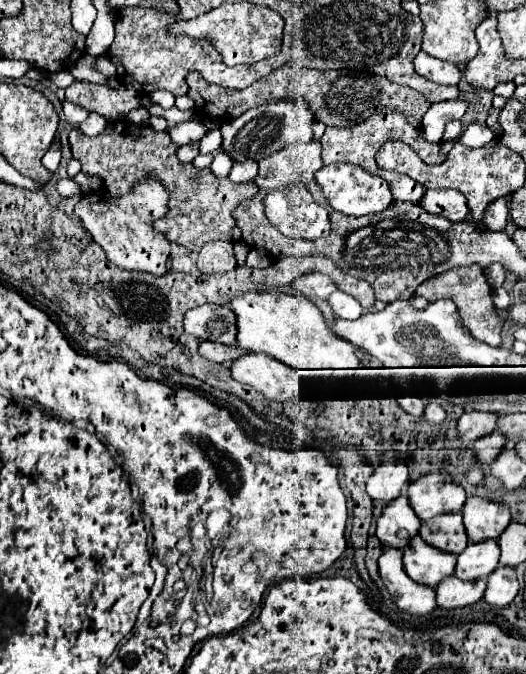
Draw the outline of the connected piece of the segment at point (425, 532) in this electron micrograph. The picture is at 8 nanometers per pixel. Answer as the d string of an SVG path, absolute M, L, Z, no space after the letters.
M460 513L438 515L432 517L430 521L424 521L420 527L420 537L434 549L454 555L460 555L468 545L468 537Z

